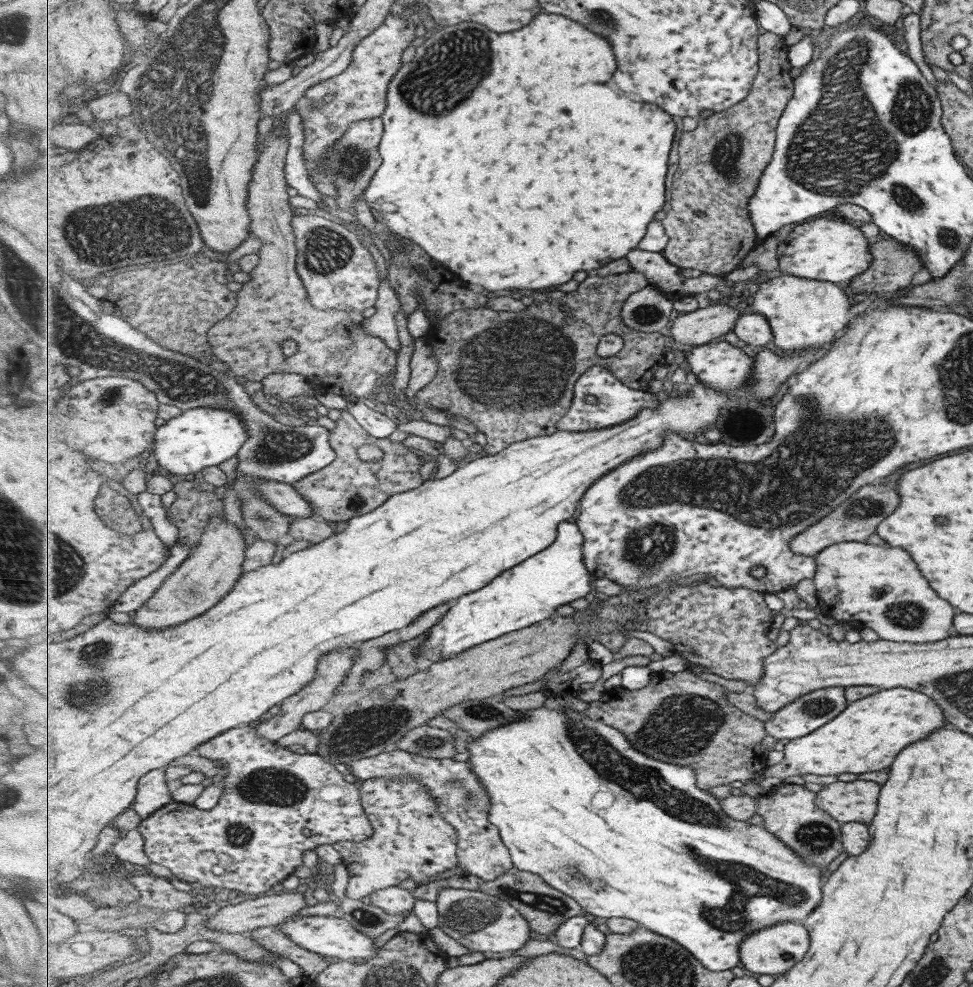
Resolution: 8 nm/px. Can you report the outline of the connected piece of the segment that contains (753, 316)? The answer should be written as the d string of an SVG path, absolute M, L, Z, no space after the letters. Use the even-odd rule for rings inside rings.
M747 313L737 320L733 333L747 344L765 346L774 342L774 333L769 319L761 313Z

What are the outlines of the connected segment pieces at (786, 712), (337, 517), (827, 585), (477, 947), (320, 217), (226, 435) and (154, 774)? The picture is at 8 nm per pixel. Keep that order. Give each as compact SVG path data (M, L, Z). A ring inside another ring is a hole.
M829 687L811 691L766 722L769 740L795 740L817 730L835 718L845 708L843 687Z
M348 410L341 411L341 415L341 418L335 422L336 427L331 429L332 447L336 449L336 460L331 466L305 476L299 483L295 483L294 487L303 495L305 500L313 505L313 517L337 522L343 526L356 516L375 511L376 508L383 506L391 496L419 488L425 482L425 478L421 476L421 466L425 464L427 458L421 453L407 448L405 444L393 443L389 438L379 439L369 434L369 431L363 428L363 425L359 424L358 420ZM369 443L374 443L383 450L385 455L382 459L361 460L361 446Z
M859 542L839 543L823 548L813 556L813 560L816 561L816 574L812 582L819 605L824 613L836 621L857 628L869 628L879 639L894 643L932 643L956 635L952 626L957 610L935 595L903 548L871 546Z
M445 888L441 890L437 904L441 912L439 926L469 951L497 952L510 957L531 940L529 919L511 903L499 897L478 890Z
M296 211L292 224L298 250L297 269L315 307L361 312L377 302L381 278L373 254L355 231L319 212Z
M195 408L158 427L154 438L154 456L157 463L168 472L179 476L197 475L203 468L219 466L225 460L237 456L247 439L249 428L235 412Z
M166 768L149 772L140 781L138 790L139 793L133 808L140 815L142 821L149 819L163 806L175 802L172 799L173 787L167 779Z

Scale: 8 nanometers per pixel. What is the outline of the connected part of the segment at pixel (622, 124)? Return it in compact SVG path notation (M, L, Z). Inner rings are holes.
M544 12L537 16L537 20L533 20L533 24L511 34L491 32L477 22L463 22L439 30L435 36L416 48L413 59L402 65L387 86L387 109L379 116L383 120L383 138L379 144L383 162L363 194L373 219L377 224L385 223L399 235L421 245L445 269L449 266L451 273L485 292L547 290L571 282L577 272L599 270L609 262L626 258L629 252L638 248L639 242L647 234L649 224L667 204L665 178L677 124L673 115L665 112L658 104L643 100L635 102L611 90L607 84L613 78L615 70L617 60L611 44L567 16Z

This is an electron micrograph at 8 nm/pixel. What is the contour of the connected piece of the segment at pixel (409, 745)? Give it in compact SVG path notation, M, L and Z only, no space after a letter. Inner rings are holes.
M425 724L409 731L396 745L400 750L419 754L424 758L453 759L457 754L453 746L454 737L449 734L449 729L433 728Z

